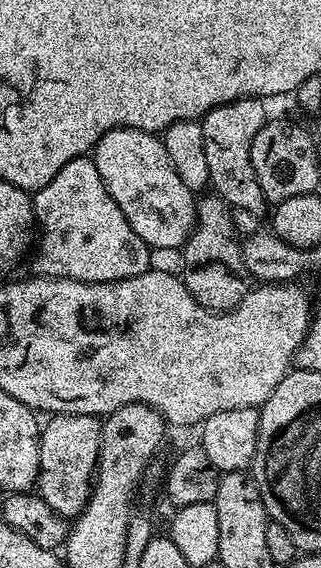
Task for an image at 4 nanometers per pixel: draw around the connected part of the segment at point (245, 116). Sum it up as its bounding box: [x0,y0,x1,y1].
[200,98,267,216]

